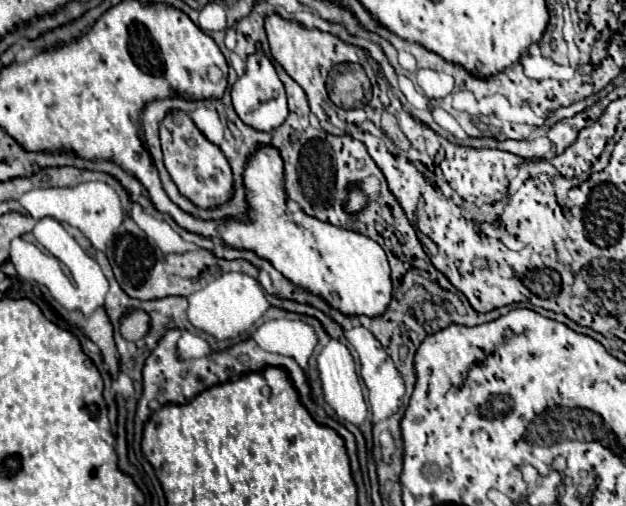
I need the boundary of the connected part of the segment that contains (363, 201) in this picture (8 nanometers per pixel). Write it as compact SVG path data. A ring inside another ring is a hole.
M360 184L350 186L348 196L346 196L346 202L344 202L344 210L346 210L348 214L358 214L358 212L366 210L368 204L370 204L370 198L368 198L366 190L364 190Z

